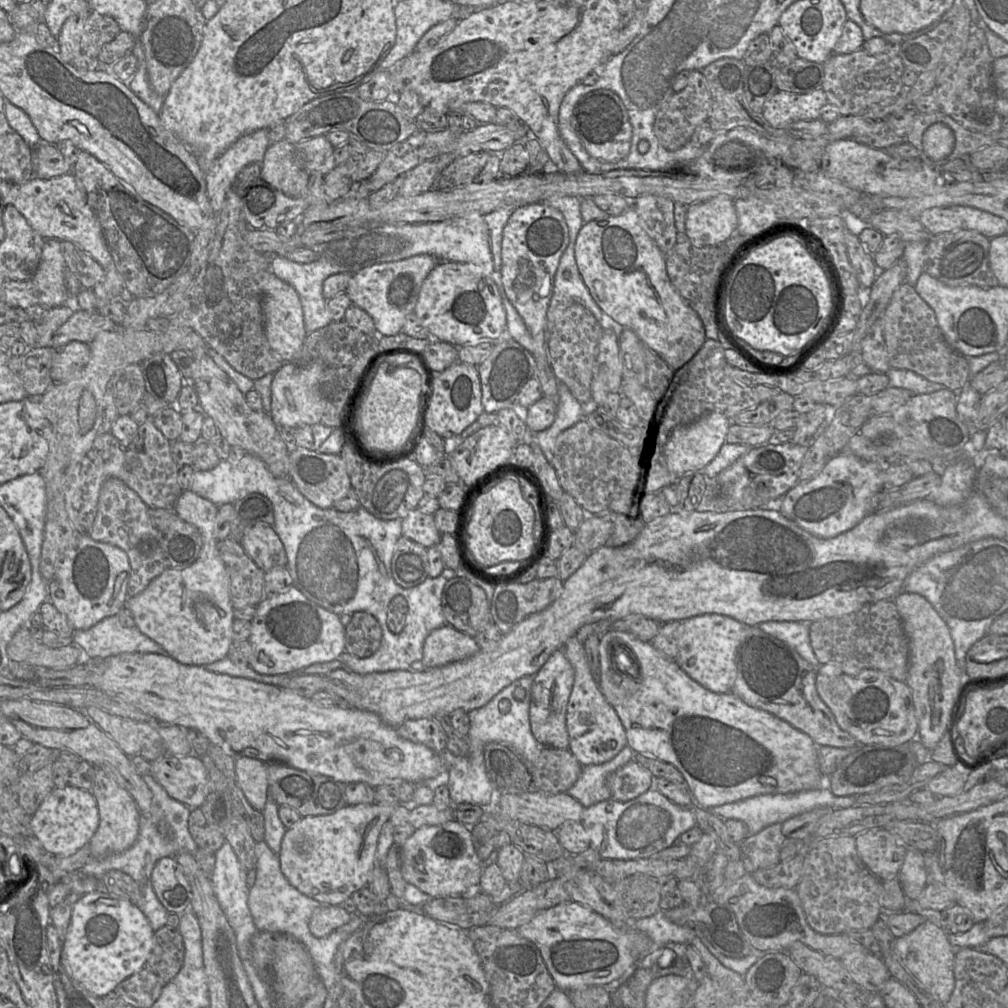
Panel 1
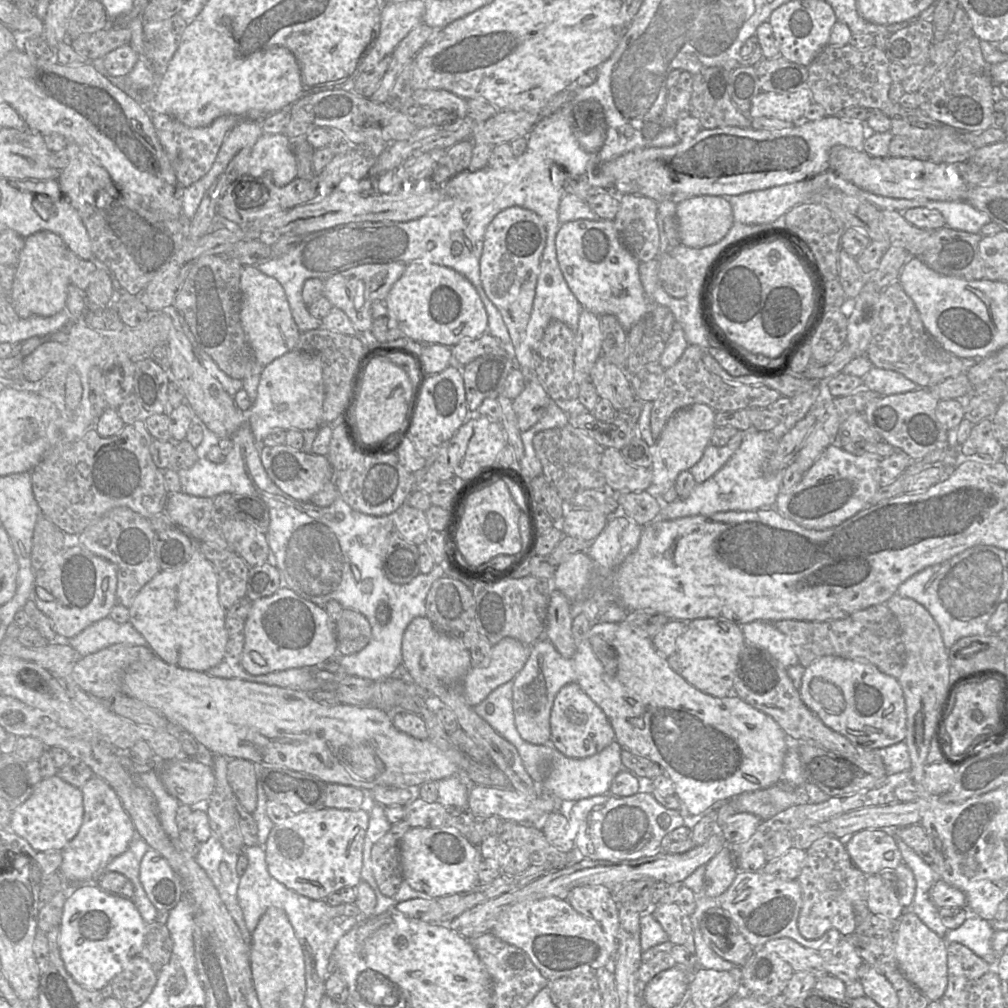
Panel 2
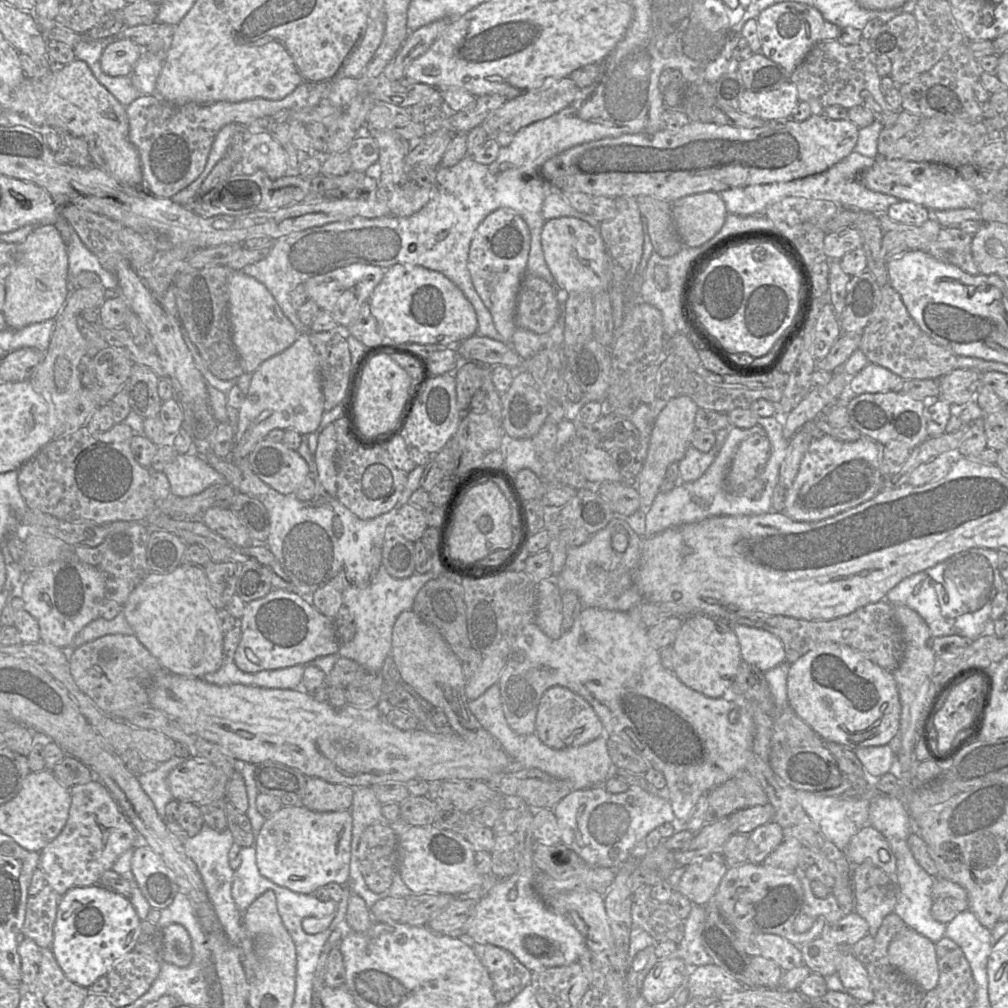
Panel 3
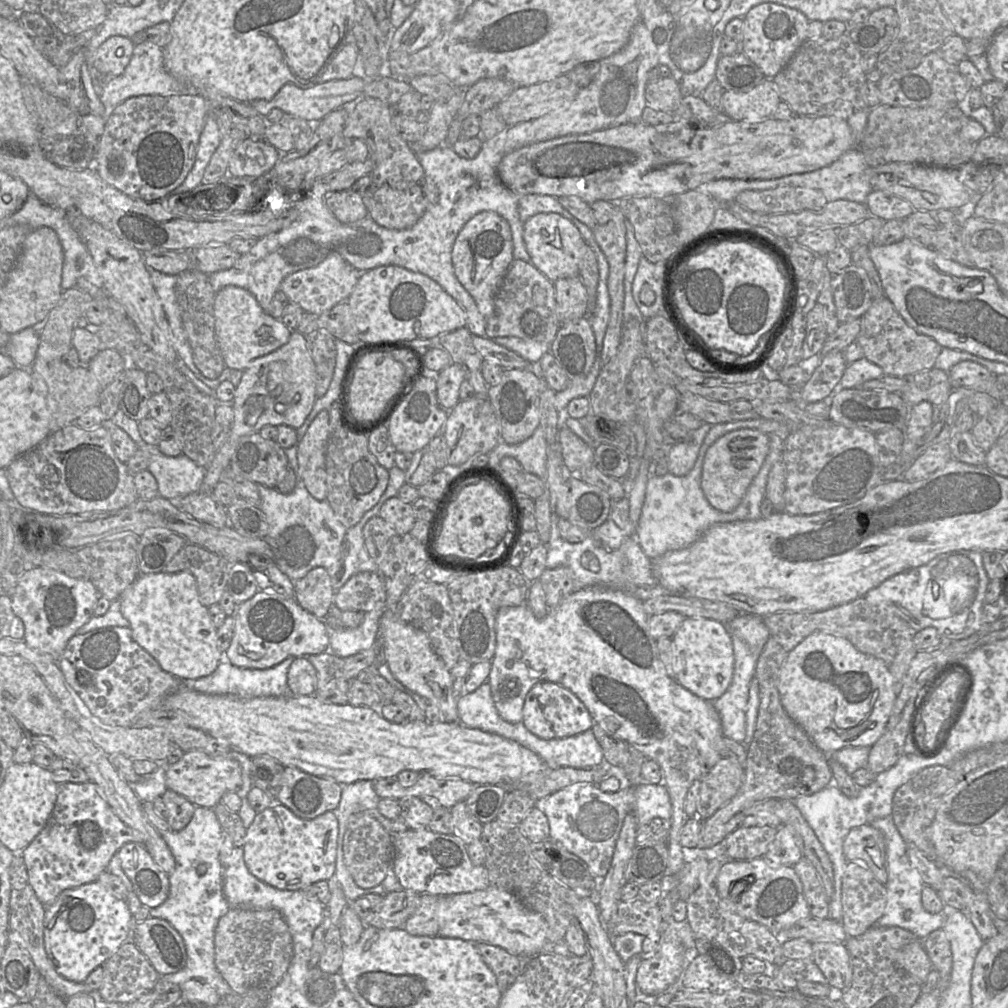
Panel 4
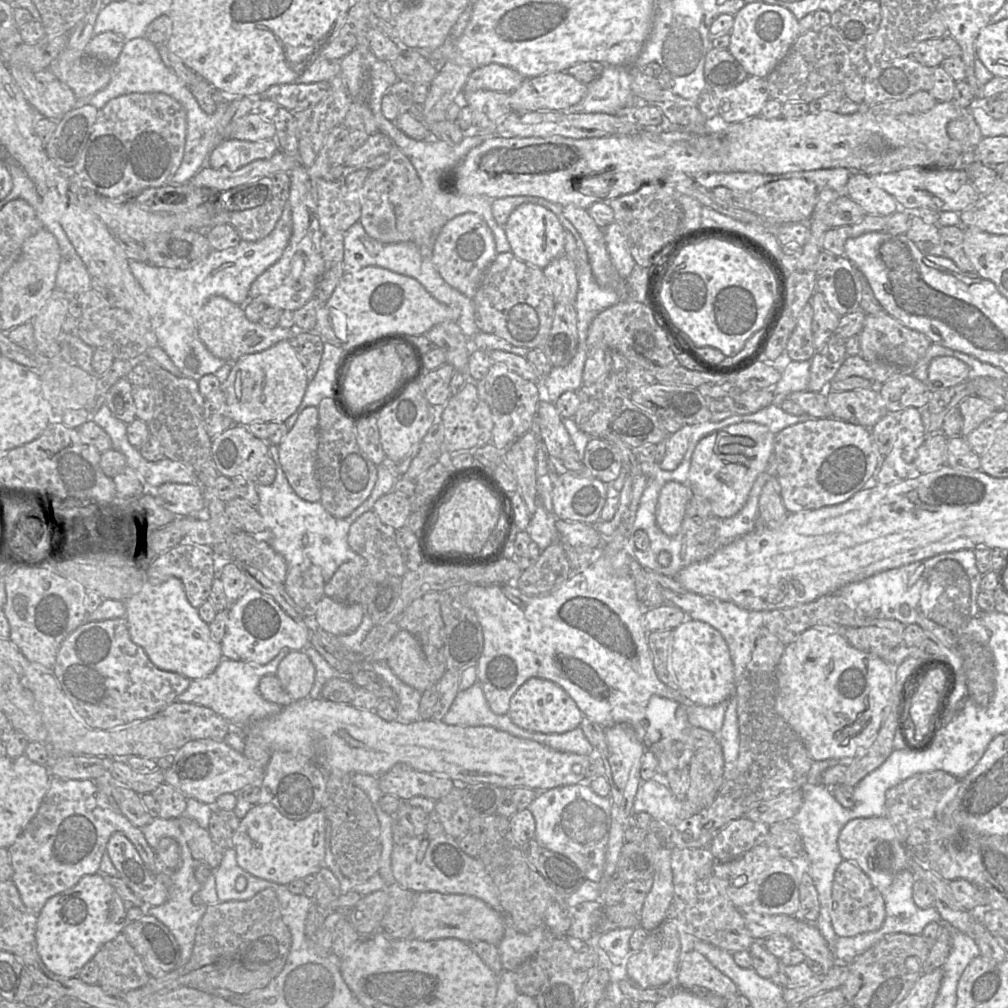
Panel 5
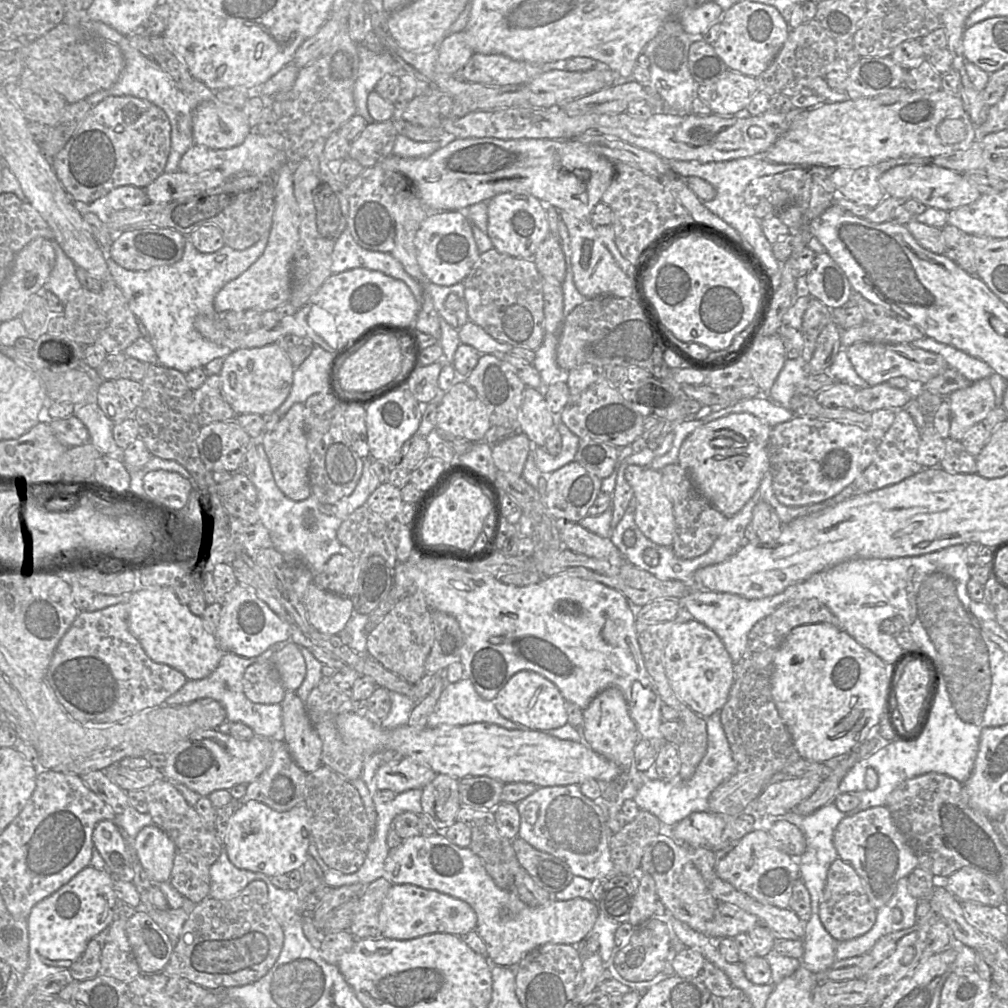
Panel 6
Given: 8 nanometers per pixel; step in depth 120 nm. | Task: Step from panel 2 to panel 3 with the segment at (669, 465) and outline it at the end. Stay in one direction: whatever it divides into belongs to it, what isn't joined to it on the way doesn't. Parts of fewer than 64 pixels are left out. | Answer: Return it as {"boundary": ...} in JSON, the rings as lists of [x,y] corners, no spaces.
{"boundary":[[[678,396],[672,398],[656,418],[651,432],[647,457],[636,478],[635,486],[639,493],[640,509],[645,513],[660,492],[667,467],[672,463],[678,463],[691,446],[692,435],[696,430],[695,416],[698,409],[696,403],[688,396]]]}

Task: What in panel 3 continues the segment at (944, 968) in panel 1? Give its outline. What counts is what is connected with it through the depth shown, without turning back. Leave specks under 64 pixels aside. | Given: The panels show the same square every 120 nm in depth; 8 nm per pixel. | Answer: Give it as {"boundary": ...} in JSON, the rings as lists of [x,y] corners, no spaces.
{"boundary":[[[907,927],[897,934],[889,945],[888,957],[897,970],[924,991],[938,986],[935,943],[915,930]]]}

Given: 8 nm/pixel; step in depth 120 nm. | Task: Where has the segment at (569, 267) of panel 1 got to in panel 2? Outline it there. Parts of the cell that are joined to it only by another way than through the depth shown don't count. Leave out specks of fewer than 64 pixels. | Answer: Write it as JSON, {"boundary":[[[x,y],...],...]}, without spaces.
{"boundary":[[[546,238],[546,246],[541,257],[535,290],[532,312],[526,329],[527,342],[532,349],[538,347],[547,326],[553,320],[563,322],[575,332],[578,326],[580,313],[583,309],[582,305],[568,287],[560,270],[557,261],[555,240]]]}

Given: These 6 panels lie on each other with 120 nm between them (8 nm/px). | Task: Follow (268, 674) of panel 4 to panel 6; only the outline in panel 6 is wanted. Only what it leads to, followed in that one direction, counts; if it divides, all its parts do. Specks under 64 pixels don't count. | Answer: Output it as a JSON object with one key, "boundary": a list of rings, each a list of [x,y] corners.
{"boundary":[[[292,641],[277,642],[259,656],[252,658],[241,657],[233,653],[223,653],[216,669],[209,676],[200,680],[187,680],[182,688],[167,698],[165,704],[186,704],[196,700],[210,698],[218,701],[223,706],[228,722],[241,722],[251,728],[255,735],[260,737],[283,740],[281,705],[254,703],[250,701],[244,694],[242,679],[249,665],[257,662],[271,661],[273,654],[287,645],[287,642]]]}

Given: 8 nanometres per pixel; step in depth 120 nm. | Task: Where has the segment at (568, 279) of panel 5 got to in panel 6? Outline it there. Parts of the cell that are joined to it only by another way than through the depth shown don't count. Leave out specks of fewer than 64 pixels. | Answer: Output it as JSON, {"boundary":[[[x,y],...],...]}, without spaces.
{"boundary":[[[553,234],[539,244],[533,261],[544,278],[554,278],[562,284],[567,270],[566,258]]]}

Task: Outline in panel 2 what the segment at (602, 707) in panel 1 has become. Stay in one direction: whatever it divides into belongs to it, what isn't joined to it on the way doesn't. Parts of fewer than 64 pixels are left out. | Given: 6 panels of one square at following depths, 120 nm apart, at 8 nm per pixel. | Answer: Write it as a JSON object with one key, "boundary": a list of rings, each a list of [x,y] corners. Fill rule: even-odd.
{"boundary":[[[553,589],[547,608],[544,637],[565,658],[571,658],[577,649],[571,631],[572,620],[570,600]],[[577,683],[567,684],[557,693],[550,715],[550,729],[550,744],[569,758],[593,756],[615,741],[615,732],[606,714]]]}

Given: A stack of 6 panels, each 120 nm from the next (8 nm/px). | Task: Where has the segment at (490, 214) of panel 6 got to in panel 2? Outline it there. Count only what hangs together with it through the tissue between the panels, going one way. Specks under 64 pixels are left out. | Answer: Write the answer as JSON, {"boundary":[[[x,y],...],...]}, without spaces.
{"boundary":[[[613,220],[562,223],[555,245],[563,277],[584,309],[597,316],[615,316],[626,331],[645,316],[650,299],[640,280],[639,262],[620,242]]]}

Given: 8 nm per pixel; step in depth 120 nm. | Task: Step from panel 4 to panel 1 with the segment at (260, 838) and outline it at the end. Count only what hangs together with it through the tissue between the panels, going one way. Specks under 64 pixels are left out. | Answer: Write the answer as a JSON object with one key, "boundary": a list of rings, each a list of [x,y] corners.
{"boundary":[[[389,803],[346,805],[332,814],[302,817],[285,832],[278,853],[281,871],[287,880],[301,893],[319,902],[340,905],[352,894],[367,886],[375,865],[378,837],[383,825],[395,809],[403,804]]]}

